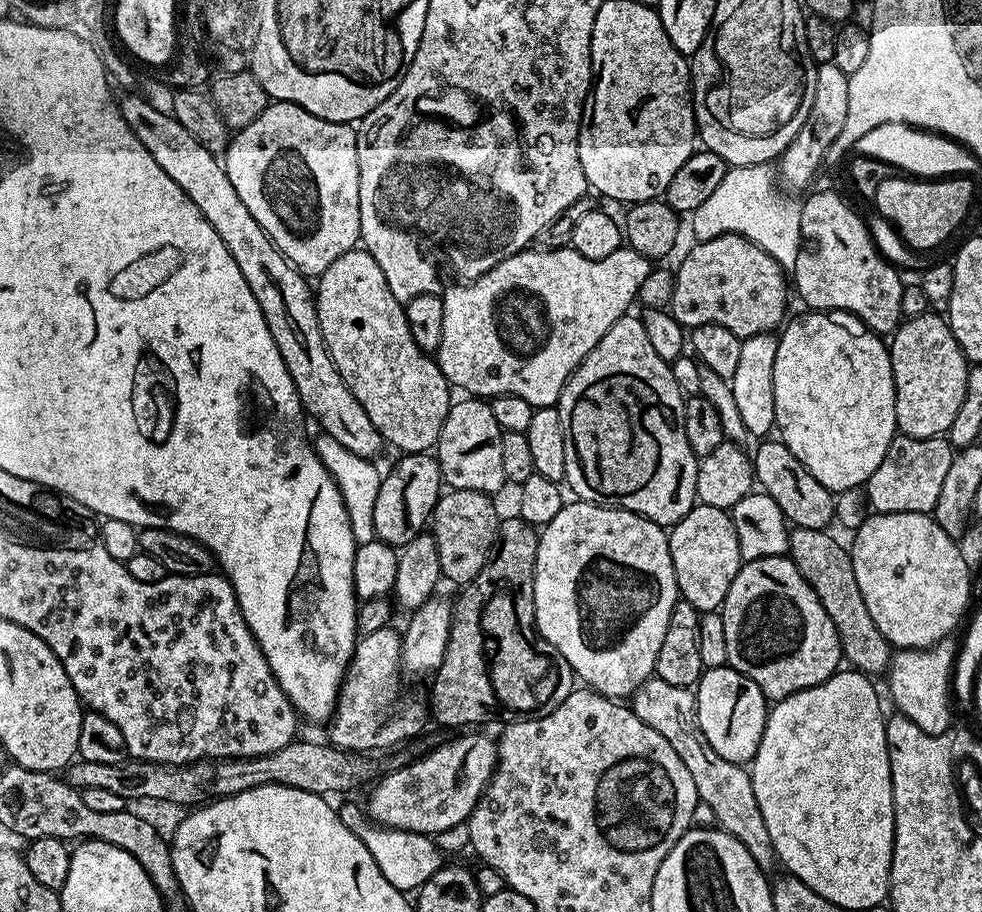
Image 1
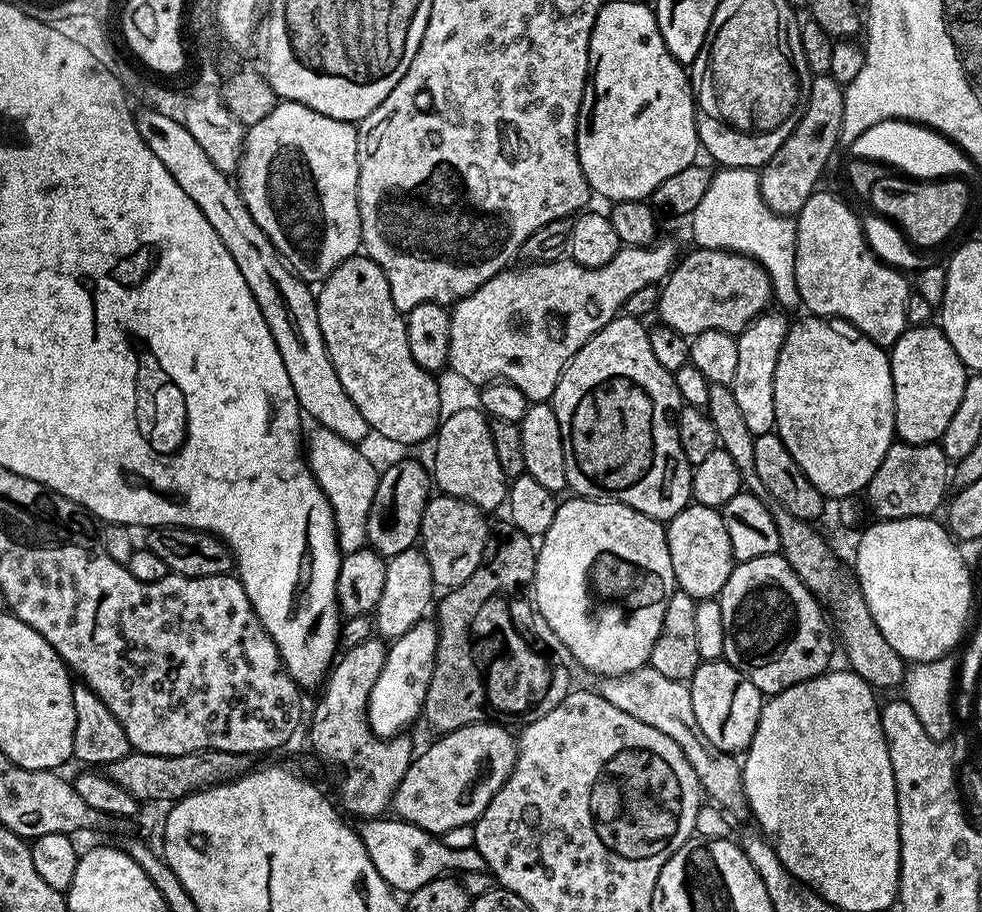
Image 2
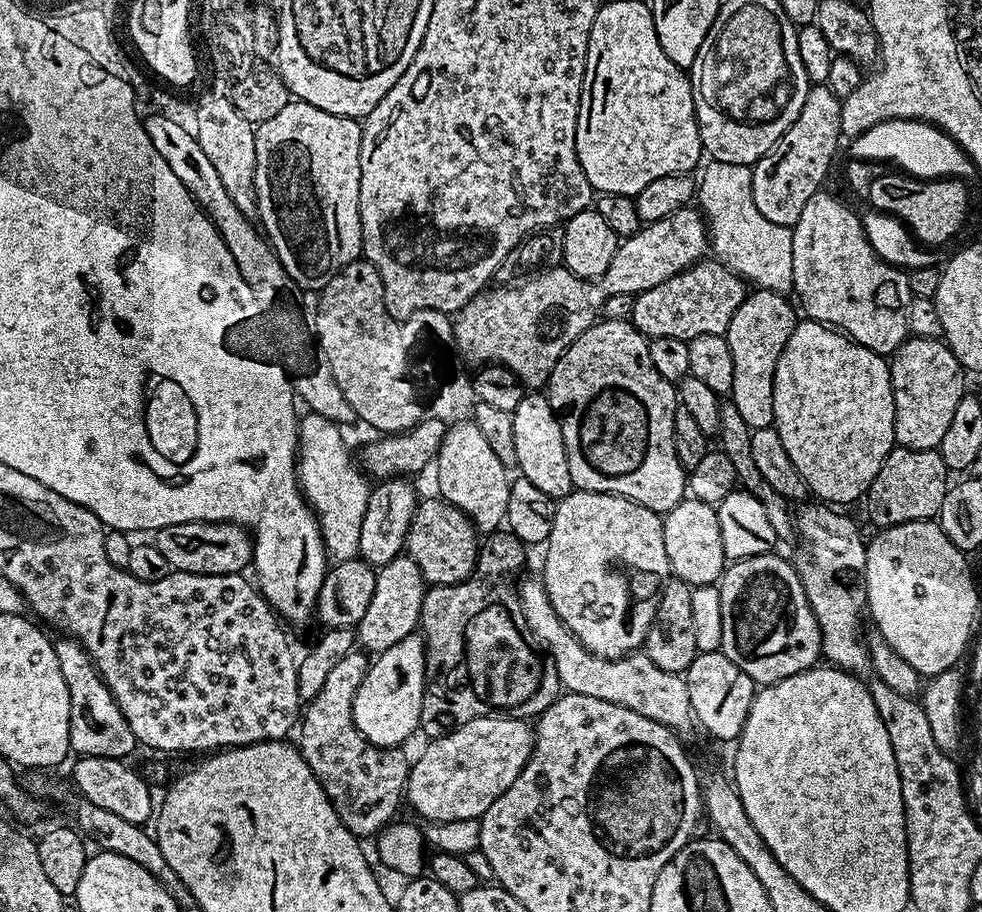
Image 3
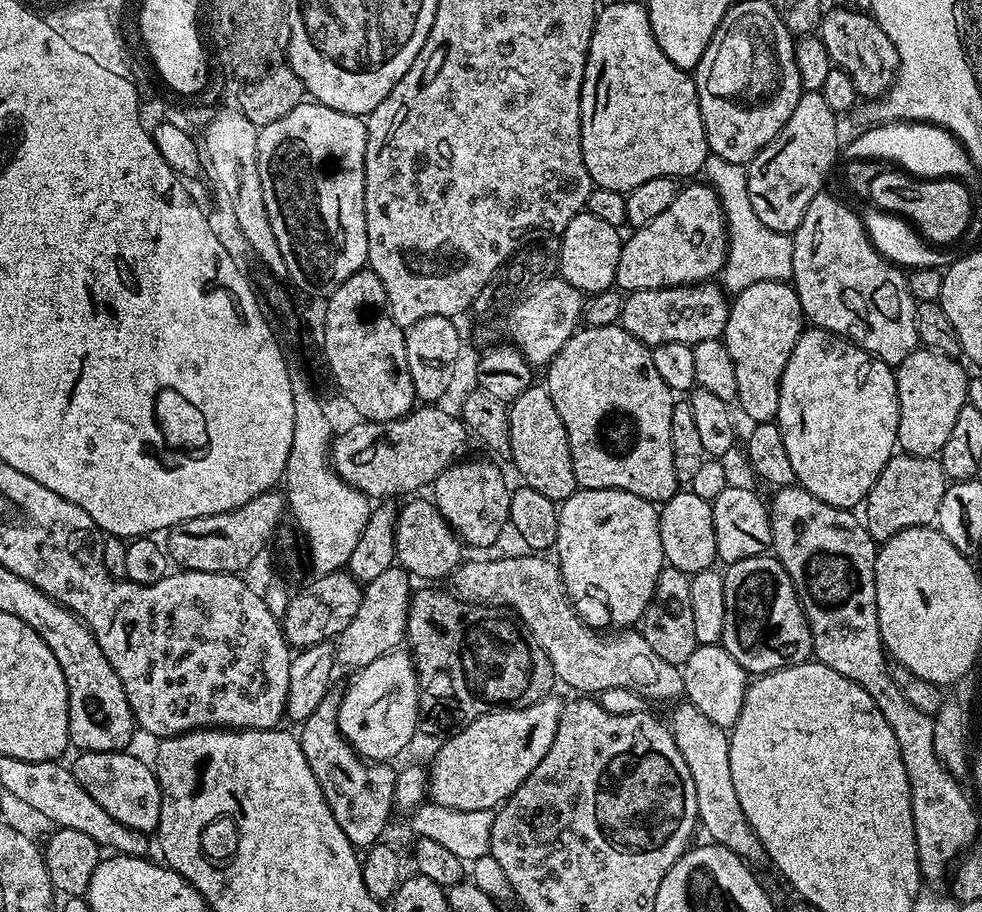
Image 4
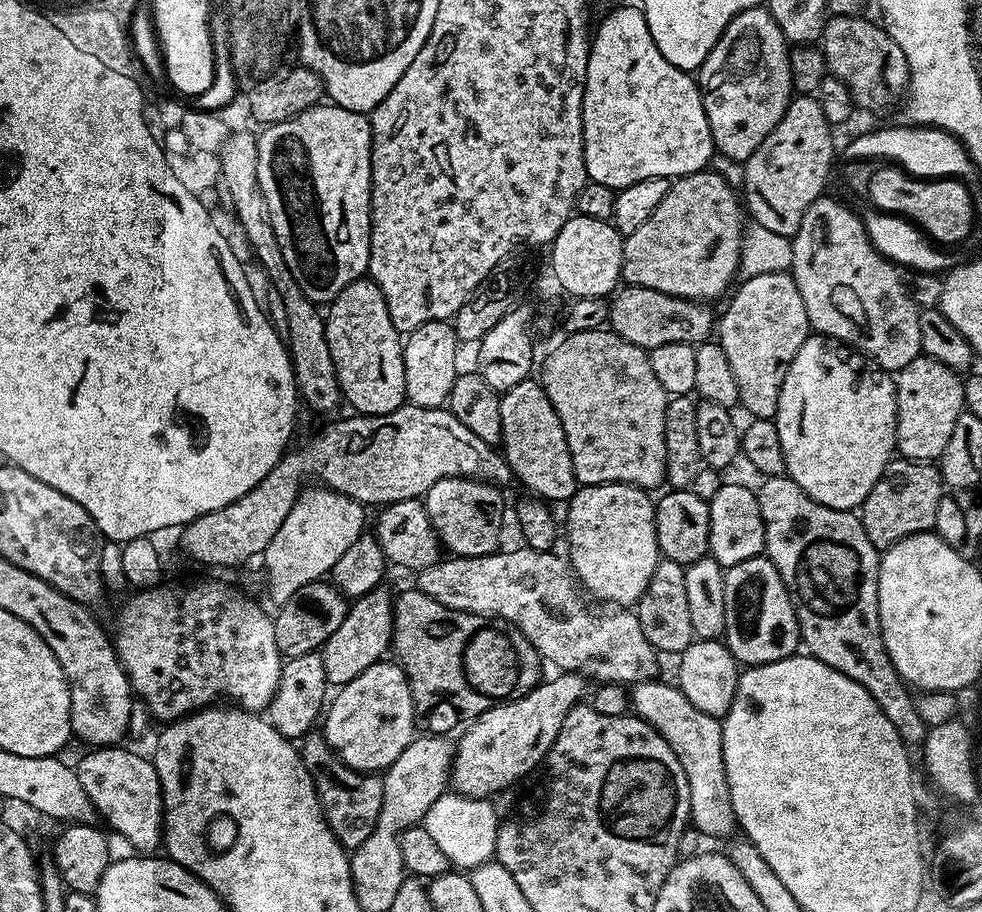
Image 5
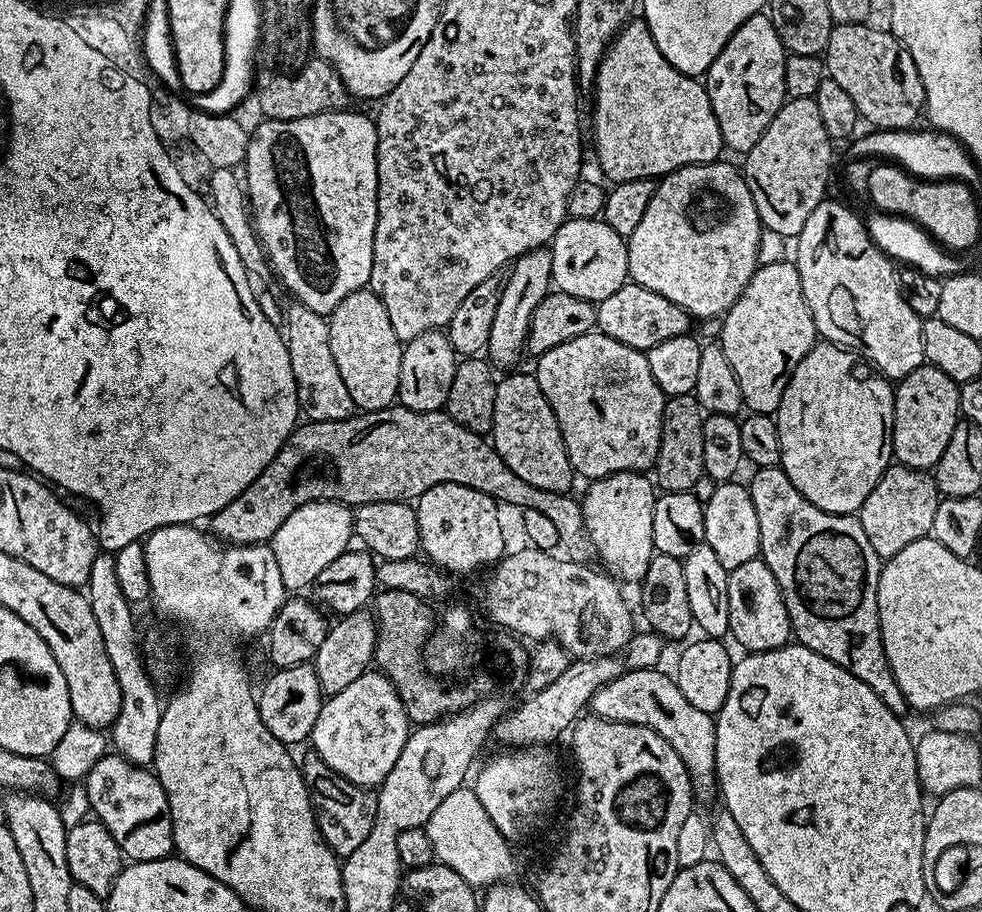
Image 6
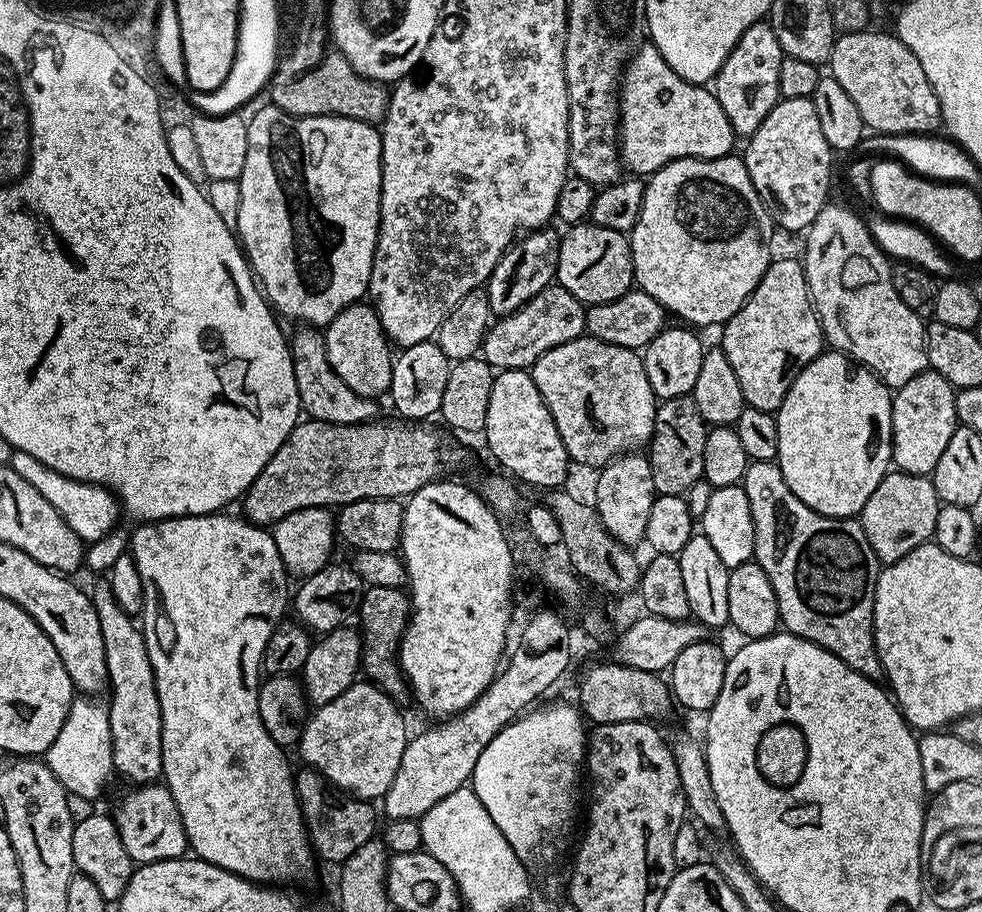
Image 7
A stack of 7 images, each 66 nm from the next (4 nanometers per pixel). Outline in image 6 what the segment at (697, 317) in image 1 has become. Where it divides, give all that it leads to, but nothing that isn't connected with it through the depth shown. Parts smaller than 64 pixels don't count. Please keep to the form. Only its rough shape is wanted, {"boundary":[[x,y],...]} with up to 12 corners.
{"boundary":[[626,283],[596,304],[596,328],[647,354],[689,335],[678,302]]}

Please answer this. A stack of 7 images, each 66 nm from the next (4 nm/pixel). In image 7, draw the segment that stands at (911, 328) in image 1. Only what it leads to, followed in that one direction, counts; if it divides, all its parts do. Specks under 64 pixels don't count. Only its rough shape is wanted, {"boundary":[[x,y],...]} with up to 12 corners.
{"boundary":[[926,370],[892,398],[892,464],[931,477],[958,427],[956,389]]}

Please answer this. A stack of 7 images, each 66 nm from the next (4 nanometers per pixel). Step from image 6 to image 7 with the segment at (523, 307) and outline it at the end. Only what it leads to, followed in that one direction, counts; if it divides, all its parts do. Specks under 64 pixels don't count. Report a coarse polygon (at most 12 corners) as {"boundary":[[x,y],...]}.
{"boundary":[[559,231],[521,235],[486,285],[493,313],[519,310],[556,280]]}

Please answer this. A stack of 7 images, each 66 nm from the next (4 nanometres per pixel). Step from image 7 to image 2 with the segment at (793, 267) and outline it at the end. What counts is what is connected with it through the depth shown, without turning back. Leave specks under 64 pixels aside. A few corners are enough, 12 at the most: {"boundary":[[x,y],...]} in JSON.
{"boundary":[[755,316],[736,336],[730,386],[754,437],[773,431],[774,370],[790,320]]}

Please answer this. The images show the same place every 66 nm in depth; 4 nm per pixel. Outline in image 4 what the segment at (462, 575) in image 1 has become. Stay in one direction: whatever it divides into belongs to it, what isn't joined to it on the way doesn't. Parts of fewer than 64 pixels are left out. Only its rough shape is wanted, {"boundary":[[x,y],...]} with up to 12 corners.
{"boundary":[[431,499],[396,513],[396,559],[420,582],[451,577],[462,541]]}

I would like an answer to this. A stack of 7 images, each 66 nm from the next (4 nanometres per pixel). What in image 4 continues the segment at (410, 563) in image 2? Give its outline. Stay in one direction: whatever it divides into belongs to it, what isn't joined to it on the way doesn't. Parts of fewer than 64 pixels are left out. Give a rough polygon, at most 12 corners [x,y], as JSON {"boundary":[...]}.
{"boundary":[[399,566],[363,585],[335,641],[337,665],[359,670],[397,651],[413,585]]}

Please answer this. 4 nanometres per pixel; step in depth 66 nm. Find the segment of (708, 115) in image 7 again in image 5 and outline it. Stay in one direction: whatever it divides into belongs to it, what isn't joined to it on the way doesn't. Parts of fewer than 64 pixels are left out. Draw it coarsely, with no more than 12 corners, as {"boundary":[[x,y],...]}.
{"boundary":[[639,7],[588,49],[591,183],[613,190],[711,165],[699,83]]}

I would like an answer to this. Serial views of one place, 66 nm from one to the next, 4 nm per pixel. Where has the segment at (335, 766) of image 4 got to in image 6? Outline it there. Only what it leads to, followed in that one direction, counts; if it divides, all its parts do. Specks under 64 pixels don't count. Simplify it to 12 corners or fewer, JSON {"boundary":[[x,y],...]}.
{"boundary":[[302,760],[318,830],[338,858],[374,830],[376,792]]}

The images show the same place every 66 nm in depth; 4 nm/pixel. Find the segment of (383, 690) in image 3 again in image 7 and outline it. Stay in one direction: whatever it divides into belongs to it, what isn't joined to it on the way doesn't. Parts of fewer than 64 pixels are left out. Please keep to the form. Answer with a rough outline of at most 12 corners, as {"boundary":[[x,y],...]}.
{"boundary":[[351,684],[307,717],[303,763],[369,802],[410,739],[375,684]]}

